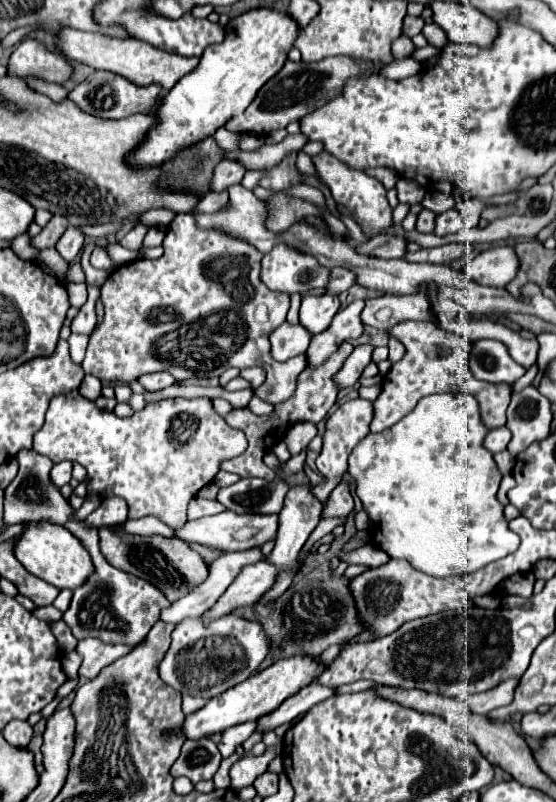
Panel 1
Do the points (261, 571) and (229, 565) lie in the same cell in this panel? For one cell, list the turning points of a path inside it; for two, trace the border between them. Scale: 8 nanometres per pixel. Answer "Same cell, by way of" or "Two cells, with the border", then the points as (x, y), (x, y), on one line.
Two cells, with the border (203, 613), (206, 613), (206, 610), (212, 609), (214, 604), (217, 604), (222, 594), (228, 589), (228, 586), (238, 577), (242, 568), (264, 559)

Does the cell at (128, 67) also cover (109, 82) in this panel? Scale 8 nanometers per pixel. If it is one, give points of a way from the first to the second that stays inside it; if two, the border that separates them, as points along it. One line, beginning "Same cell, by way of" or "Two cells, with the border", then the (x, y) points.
Two cells, with the border (93, 69), (114, 72), (114, 74), (119, 74), (138, 86), (159, 84), (163, 88), (163, 92)

